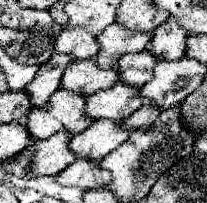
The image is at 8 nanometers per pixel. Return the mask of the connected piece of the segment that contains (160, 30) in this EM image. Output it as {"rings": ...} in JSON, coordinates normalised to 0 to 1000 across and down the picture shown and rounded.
{"rings":[[[807,94],[739,153],[739,192],[720,202],[710,241],[758,300],[845,300],[894,271],[894,192],[903,172],[874,153],[845,94]]]}

